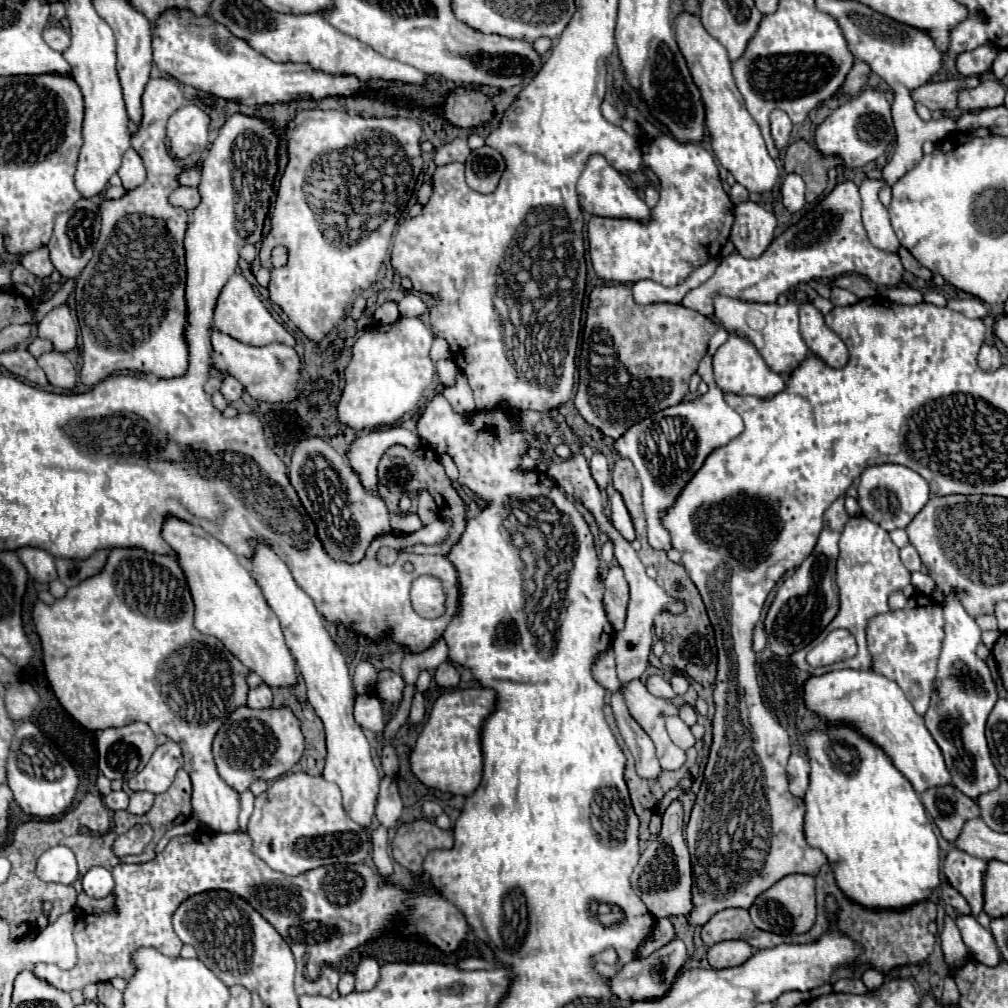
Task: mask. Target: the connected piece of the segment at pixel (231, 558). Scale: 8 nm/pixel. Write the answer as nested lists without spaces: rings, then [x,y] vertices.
[[[168,516],[162,524],[162,538],[174,550],[196,606],[194,626],[202,634],[218,638],[236,658],[256,672],[268,686],[280,688],[296,682],[296,662],[284,644],[282,628],[276,614],[264,602],[260,588],[250,572],[240,564],[238,556],[216,540],[212,534],[176,516]]]

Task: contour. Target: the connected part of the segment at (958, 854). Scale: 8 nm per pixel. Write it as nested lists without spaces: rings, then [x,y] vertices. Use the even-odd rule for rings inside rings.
[[[952,848],[944,858],[944,874],[948,882],[966,898],[972,908],[972,916],[978,916],[984,906],[986,866],[986,860],[974,858],[958,848]]]

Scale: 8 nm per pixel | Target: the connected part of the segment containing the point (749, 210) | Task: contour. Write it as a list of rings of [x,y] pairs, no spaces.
[[[742,202],[734,210],[730,242],[744,258],[758,258],[774,240],[776,216],[756,202]]]

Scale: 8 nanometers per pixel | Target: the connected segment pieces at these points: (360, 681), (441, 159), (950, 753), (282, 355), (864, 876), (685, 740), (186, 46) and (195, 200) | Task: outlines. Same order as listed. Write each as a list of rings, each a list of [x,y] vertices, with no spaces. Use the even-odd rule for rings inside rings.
[[[362,660],[354,670],[354,688],[358,694],[366,694],[375,688],[378,671],[370,664],[370,660]]]
[[[456,138],[456,140],[444,144],[436,152],[434,162],[436,162],[436,166],[444,166],[444,164],[452,164],[452,162],[466,162],[468,156],[470,156],[468,142],[464,138]]]
[[[954,592],[946,594],[942,608],[946,618],[946,638],[942,644],[942,654],[938,658],[934,694],[930,700],[930,708],[924,714],[924,720],[928,732],[942,750],[946,768],[952,776],[952,786],[956,786],[962,794],[978,802],[982,794],[992,792],[1000,786],[1000,776],[992,766],[990,750],[986,746],[984,736],[988,714],[992,712],[998,700],[998,688],[986,662],[976,656],[980,628],[974,618],[966,614]]]
[[[210,328],[210,340],[214,348],[212,366],[220,370],[224,376],[234,376],[236,380],[240,380],[252,398],[264,402],[288,402],[296,396],[300,358],[294,348],[280,344],[272,344],[264,348],[248,346],[216,328]]]
[[[826,728],[822,732],[812,732],[812,734],[806,736],[806,746],[808,746],[808,758],[810,758],[812,770],[810,770],[810,786],[808,786],[808,792],[804,796],[804,804],[806,804],[804,836],[806,836],[806,842],[812,848],[818,848],[818,850],[822,850],[826,854],[826,858],[828,858],[828,862],[832,866],[836,884],[844,892],[844,896],[850,902],[860,904],[860,906],[864,906],[868,910],[896,910],[896,912],[900,912],[900,910],[912,908],[912,906],[916,906],[920,902],[926,902],[930,898],[930,894],[940,886],[940,864],[942,864],[942,858],[940,858],[940,846],[938,846],[938,838],[934,834],[934,826],[932,826],[930,818],[926,816],[924,804],[920,802],[920,798],[914,792],[912,784],[894,768],[890,758],[878,746],[874,746],[872,742],[862,738],[852,728]]]
[[[678,716],[666,720],[666,730],[668,730],[672,742],[674,742],[676,746],[680,746],[682,750],[692,748],[694,742],[696,742],[694,736],[692,736],[692,732],[690,732],[690,728],[688,728],[688,726],[678,718]]]
[[[168,10],[154,24],[152,38],[154,62],[160,70],[168,72],[176,80],[194,86],[216,98],[234,100],[246,106],[292,102],[292,100],[322,100],[328,96],[338,98],[376,98],[378,94],[368,88],[366,82],[352,74],[326,74],[310,68],[308,64],[276,64],[256,50],[252,50],[244,40],[228,34],[224,26],[212,22],[208,16],[196,18],[188,10]]]
[[[180,186],[170,194],[170,204],[172,206],[180,206],[184,210],[194,210],[200,204],[200,194],[196,188],[190,186]]]

